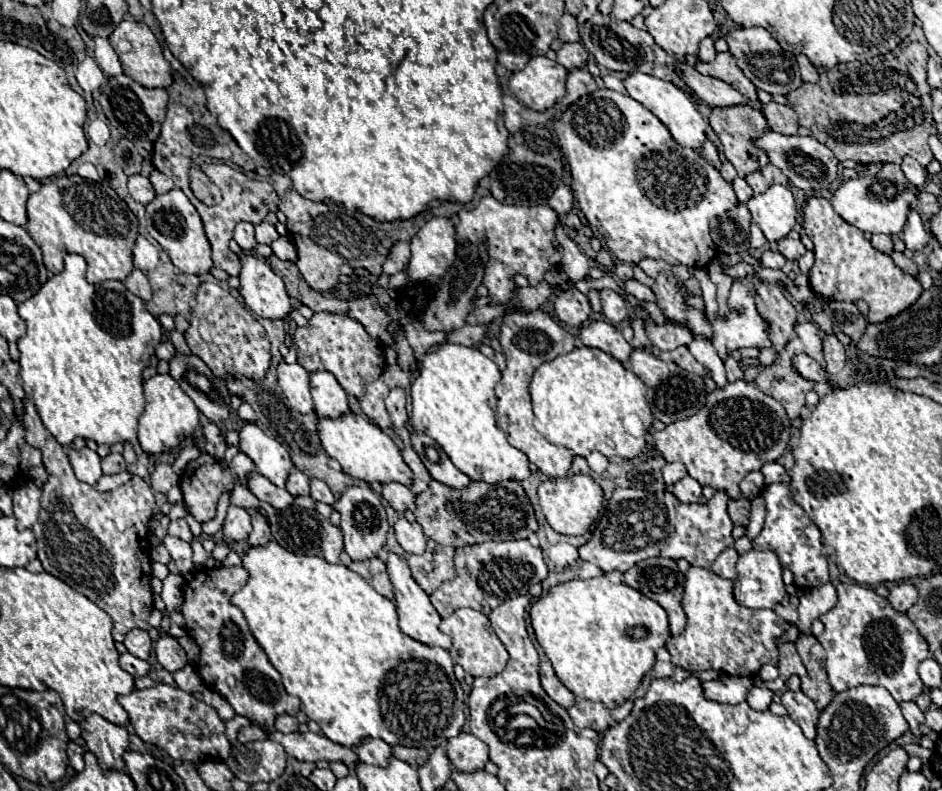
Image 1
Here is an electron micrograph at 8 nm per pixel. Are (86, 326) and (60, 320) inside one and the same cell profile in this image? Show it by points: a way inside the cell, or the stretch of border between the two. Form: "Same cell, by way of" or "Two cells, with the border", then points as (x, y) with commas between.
Same cell, by way of (80, 319)

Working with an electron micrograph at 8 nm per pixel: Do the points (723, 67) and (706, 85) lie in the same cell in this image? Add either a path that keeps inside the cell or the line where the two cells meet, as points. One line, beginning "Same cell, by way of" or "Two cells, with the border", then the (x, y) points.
Two cells, with the border (695, 67), (700, 74), (723, 80), (749, 99), (757, 99)

